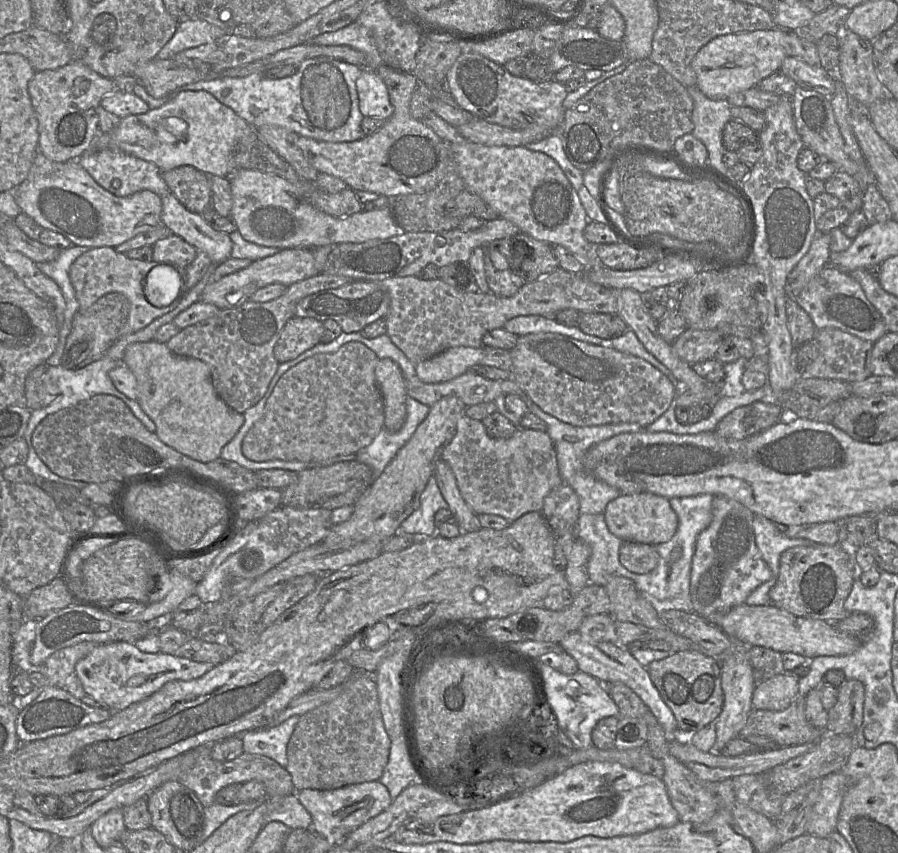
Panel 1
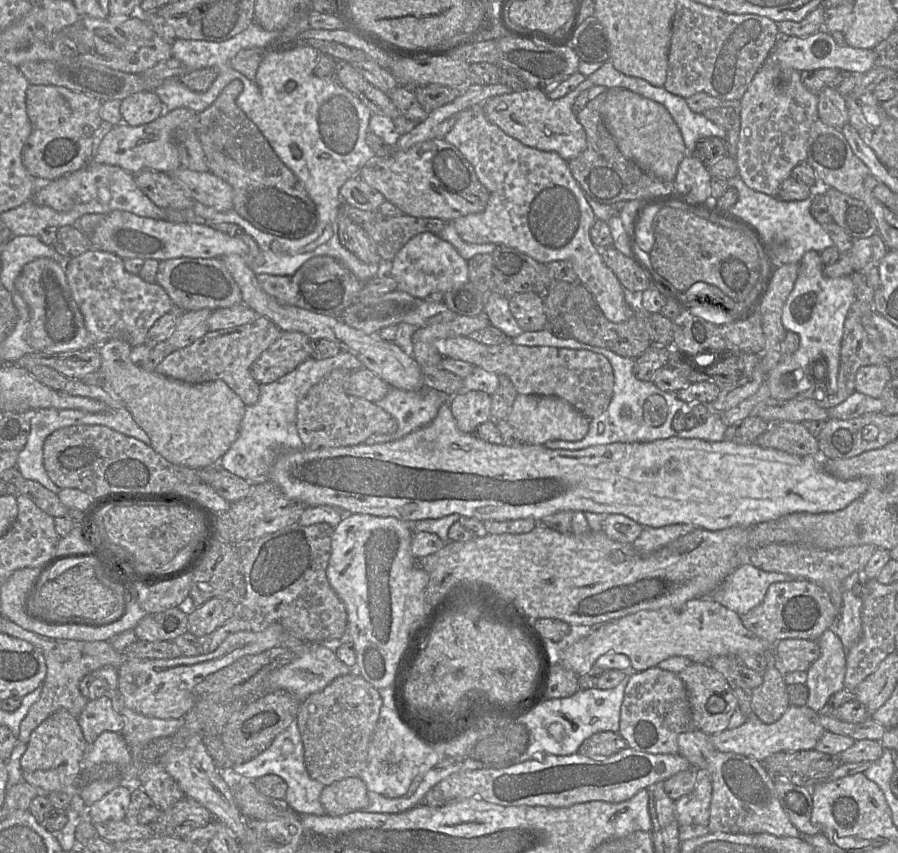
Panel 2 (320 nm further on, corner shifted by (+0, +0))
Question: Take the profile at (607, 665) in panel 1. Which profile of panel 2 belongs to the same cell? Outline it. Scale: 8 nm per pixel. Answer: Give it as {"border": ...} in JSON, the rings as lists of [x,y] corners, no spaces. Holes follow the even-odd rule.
{"border":[[[699,729],[684,732],[678,735],[679,754],[688,760],[696,770],[704,769],[710,774],[712,782],[712,799],[710,804],[709,832],[723,832],[730,834],[758,834],[769,833],[780,837],[800,837],[799,830],[791,823],[788,815],[781,806],[776,795],[774,778],[768,773],[763,763],[753,757],[741,754],[720,752],[714,748],[710,735]]]}

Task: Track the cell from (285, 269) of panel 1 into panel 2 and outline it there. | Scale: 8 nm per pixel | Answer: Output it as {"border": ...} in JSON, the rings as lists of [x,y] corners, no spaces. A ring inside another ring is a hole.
{"border":[[[210,309],[185,311],[179,323],[166,340],[173,350],[184,348],[207,332],[207,319],[212,314]]]}

